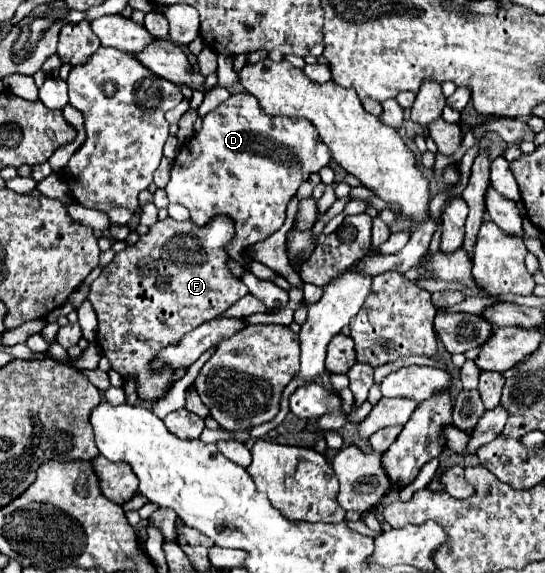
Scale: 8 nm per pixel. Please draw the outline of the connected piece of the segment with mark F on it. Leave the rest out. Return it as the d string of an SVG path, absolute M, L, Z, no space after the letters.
M212 218L208 226L196 226L192 220L160 220L134 246L118 252L92 282L88 302L98 316L96 344L110 360L112 370L124 378L128 374L136 378L136 390L142 402L164 398L174 378L174 370L152 370L152 358L164 346L180 342L196 326L222 316L234 302L248 294L244 282L228 268L230 256L224 246L228 246L234 232L230 218Z

